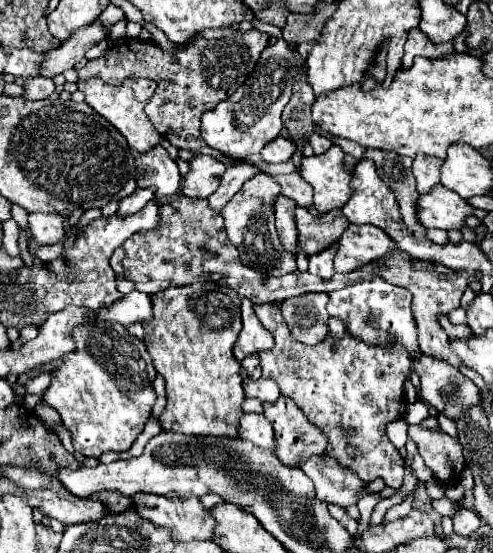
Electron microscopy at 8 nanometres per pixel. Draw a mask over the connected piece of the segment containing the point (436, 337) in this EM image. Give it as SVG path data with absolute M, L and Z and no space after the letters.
M396 249L392 253L388 253L386 257L380 257L380 269L378 275L382 279L386 279L392 285L398 287L406 287L412 293L412 315L416 319L416 329L418 329L418 347L424 355L432 355L438 359L448 361L450 365L458 367L462 365L462 361L450 351L448 345L448 335L444 333L444 329L438 325L438 313L448 313L460 307L460 300L464 293L464 289L468 287L468 275L466 271L454 271L454 273L438 273L438 271L428 271L428 269L414 269L412 267L412 255Z

